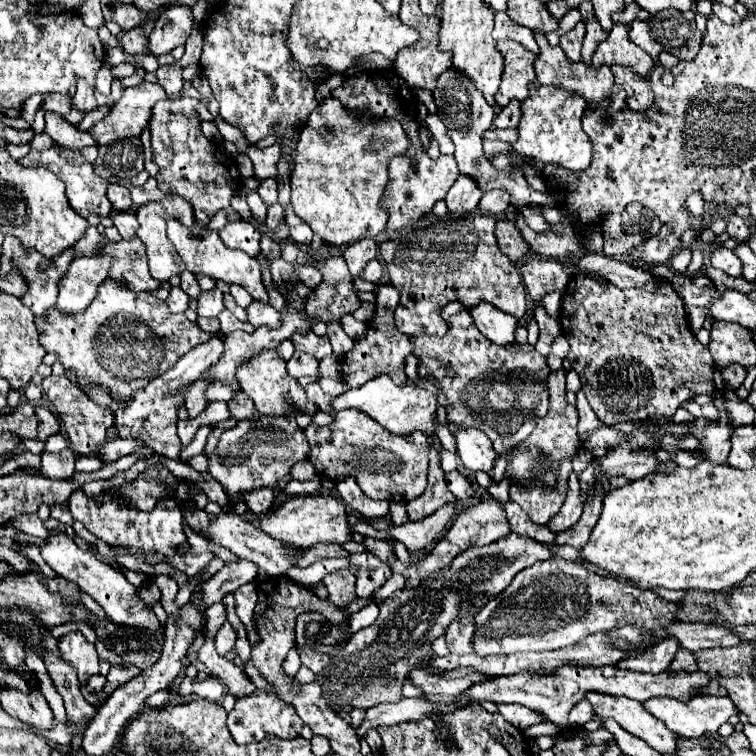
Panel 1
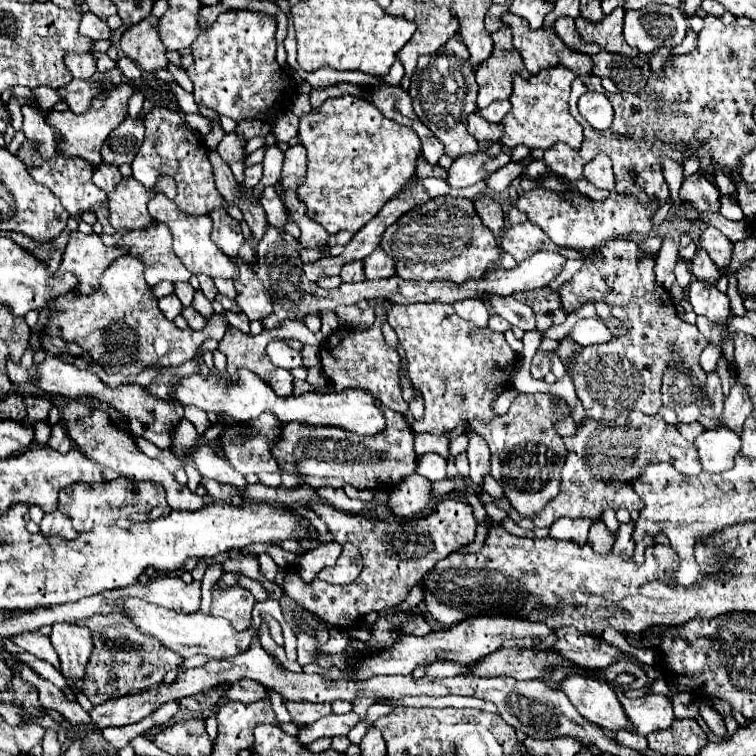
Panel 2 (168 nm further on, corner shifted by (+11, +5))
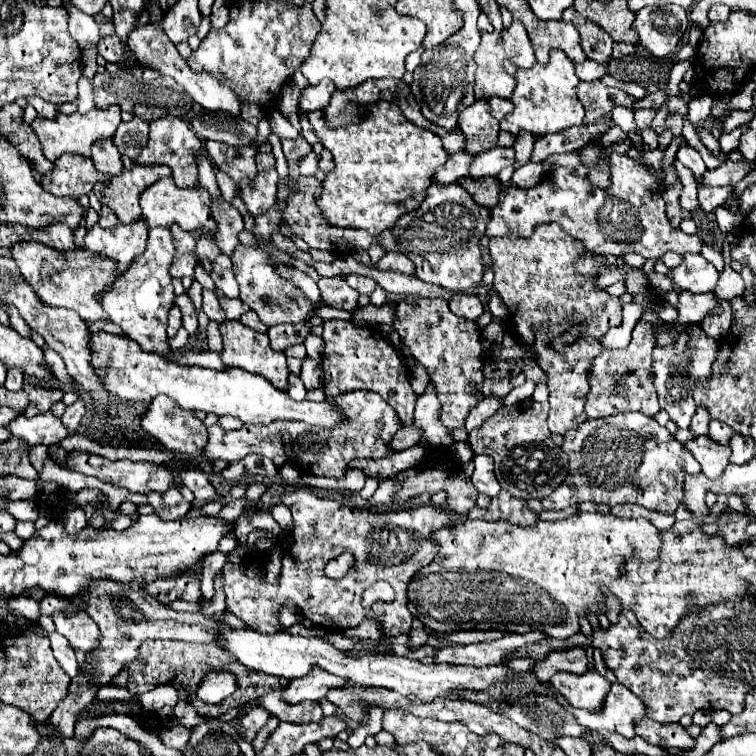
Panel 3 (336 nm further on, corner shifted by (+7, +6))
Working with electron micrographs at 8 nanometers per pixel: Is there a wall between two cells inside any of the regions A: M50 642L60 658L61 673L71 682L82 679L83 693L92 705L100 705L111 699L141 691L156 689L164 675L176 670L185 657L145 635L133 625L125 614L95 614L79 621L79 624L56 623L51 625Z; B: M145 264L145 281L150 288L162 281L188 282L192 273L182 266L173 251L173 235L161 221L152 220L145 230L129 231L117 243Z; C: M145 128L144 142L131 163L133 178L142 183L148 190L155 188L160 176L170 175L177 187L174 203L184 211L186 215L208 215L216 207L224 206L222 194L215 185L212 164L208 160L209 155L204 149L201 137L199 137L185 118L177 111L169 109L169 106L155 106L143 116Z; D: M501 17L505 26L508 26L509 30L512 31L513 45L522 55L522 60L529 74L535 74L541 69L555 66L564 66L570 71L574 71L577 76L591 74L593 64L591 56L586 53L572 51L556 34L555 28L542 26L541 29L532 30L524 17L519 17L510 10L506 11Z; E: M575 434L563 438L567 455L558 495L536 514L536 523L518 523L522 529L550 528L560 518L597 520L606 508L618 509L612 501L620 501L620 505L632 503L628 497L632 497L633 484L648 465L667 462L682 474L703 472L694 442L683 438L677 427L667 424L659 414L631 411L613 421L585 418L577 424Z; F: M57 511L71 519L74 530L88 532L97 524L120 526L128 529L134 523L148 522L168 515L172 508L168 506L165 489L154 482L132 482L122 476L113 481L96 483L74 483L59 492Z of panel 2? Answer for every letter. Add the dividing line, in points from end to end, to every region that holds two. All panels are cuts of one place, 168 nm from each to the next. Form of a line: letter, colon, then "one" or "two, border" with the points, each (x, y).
A: two, border (79, 625), (89, 628), (93, 643), (83, 671), (83, 678)
B: one
C: one
D: one
E: one
F: one

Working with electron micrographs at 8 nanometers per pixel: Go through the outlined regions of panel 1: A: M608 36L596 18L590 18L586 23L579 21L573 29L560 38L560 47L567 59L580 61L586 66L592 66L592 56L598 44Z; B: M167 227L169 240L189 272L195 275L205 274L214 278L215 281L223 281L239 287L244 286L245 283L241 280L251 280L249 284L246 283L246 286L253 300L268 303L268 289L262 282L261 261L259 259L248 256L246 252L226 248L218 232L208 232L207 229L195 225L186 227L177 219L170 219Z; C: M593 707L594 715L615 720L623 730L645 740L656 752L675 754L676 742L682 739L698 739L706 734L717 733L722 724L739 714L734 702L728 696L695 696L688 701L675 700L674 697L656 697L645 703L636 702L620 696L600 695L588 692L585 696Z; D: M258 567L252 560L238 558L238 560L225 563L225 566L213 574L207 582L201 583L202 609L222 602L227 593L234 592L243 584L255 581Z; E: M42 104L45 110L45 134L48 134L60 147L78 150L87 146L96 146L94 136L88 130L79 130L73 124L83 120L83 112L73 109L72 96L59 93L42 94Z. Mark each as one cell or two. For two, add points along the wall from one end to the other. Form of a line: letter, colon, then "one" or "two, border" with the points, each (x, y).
A: two, border (586, 23), (579, 55), (580, 60)
B: one
C: two, border (643, 703), (642, 705), (652, 715), (660, 719), (669, 730), (680, 737)
D: one
E: two, border (45, 112), (53, 111), (72, 124)

